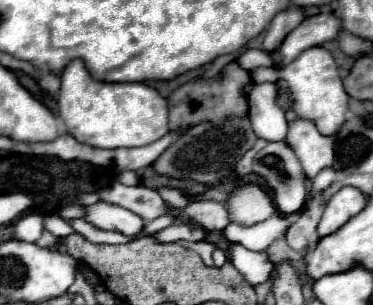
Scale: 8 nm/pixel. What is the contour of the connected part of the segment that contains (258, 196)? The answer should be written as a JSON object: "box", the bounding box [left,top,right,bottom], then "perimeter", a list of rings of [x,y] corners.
{"box":[226,184,276,226],"perimeter":[[[262,184],[236,186],[226,200],[226,210],[240,226],[252,226],[276,214],[272,192]]]}

